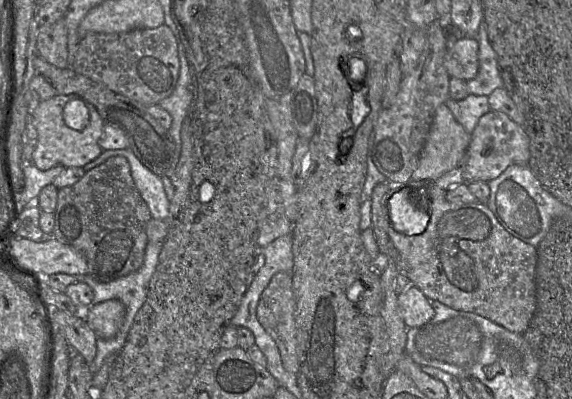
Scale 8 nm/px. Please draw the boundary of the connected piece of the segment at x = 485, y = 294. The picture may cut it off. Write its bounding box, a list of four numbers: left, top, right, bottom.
[388,181,537,334]

